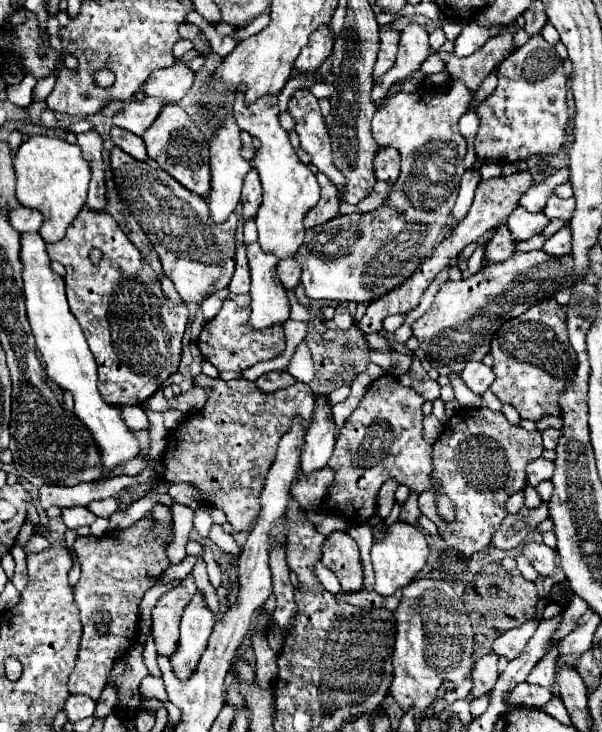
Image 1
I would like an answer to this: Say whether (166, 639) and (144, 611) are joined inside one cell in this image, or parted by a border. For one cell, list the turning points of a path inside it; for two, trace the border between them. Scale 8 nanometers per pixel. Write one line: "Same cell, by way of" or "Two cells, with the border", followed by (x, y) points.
Two cells, with the border (151, 633), (152, 609), (154, 609), (156, 601), (164, 593), (168, 593), (170, 589), (178, 587), (182, 579)

